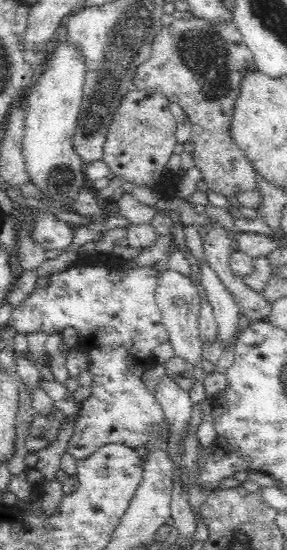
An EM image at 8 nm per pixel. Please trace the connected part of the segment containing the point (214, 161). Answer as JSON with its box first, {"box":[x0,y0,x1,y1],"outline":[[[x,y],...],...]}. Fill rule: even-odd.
{"box":[133,17,260,203],"outline":[[[194,17],[190,20],[174,19],[169,26],[159,31],[152,46],[151,57],[137,66],[133,78],[133,84],[139,90],[158,90],[171,103],[177,102],[185,110],[186,122],[191,123],[193,127],[189,141],[194,147],[194,167],[198,168],[199,176],[208,188],[223,194],[234,203],[238,202],[233,195],[237,192],[251,190],[260,193],[256,181],[258,174],[251,167],[246,154],[235,145],[230,133],[235,101],[240,93],[240,82],[247,70],[257,70],[257,66],[236,24],[209,22]]]}

